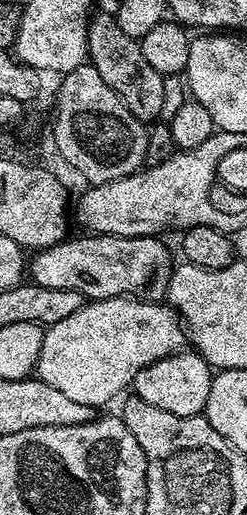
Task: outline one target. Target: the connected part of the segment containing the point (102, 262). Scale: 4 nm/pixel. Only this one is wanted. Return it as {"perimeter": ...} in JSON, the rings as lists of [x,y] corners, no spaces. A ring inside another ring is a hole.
{"perimeter":[[[90,234],[86,238],[67,237],[65,242],[57,242],[54,246],[49,246],[46,250],[37,251],[29,259],[28,262],[28,278],[31,283],[40,288],[64,288],[64,292],[80,292],[83,299],[97,300],[99,298],[141,298],[143,302],[162,302],[168,292],[168,284],[170,277],[174,271],[176,262],[175,259],[170,259],[170,250],[162,243],[161,237],[155,236],[152,238],[125,238],[124,236],[108,236],[107,234]]]}

